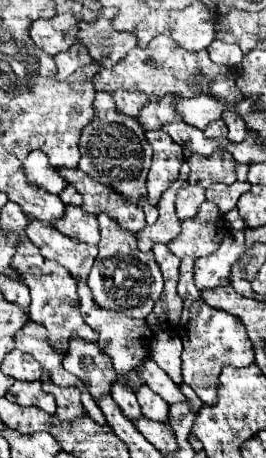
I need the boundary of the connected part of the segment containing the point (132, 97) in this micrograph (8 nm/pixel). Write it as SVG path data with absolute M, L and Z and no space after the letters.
M118 89L118 91L112 91L110 93L112 99L116 101L116 109L124 115L132 115L136 117L140 107L144 103L148 103L148 97L142 93L142 91L128 91L128 89Z

